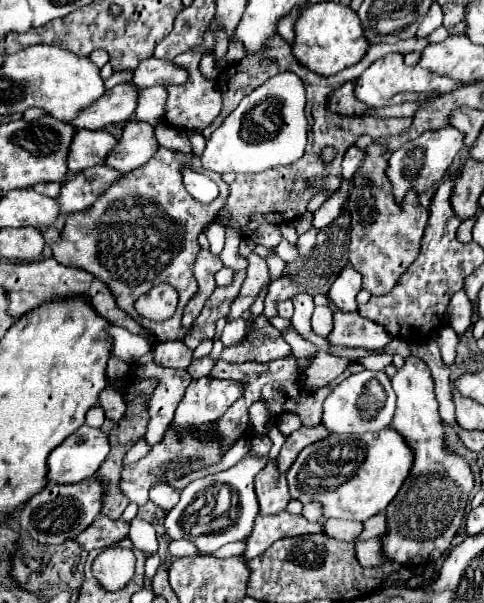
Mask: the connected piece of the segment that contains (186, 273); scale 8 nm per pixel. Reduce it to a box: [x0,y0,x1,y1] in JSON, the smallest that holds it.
[52,147,228,341]

